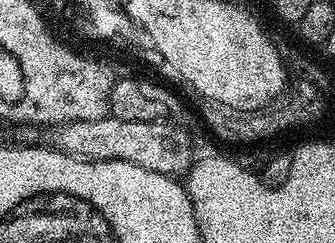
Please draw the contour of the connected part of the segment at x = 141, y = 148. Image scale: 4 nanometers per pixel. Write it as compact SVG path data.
M103 116L90 121L72 121L66 125L55 125L48 130L48 144L54 149L63 151L72 157L81 157L84 161L122 161L135 163L135 167L147 167L147 171L159 171L159 175L177 177L189 172L190 165L195 160L193 141L185 129L172 125L169 119L160 121L140 121L139 119L115 119Z

